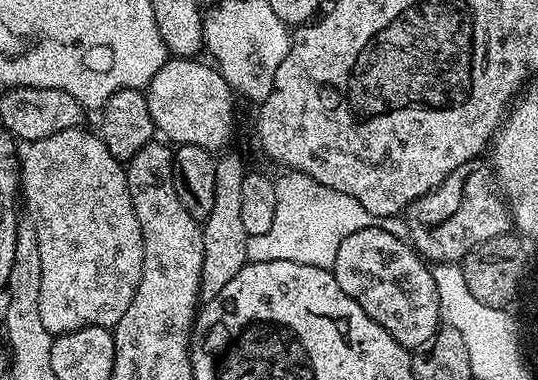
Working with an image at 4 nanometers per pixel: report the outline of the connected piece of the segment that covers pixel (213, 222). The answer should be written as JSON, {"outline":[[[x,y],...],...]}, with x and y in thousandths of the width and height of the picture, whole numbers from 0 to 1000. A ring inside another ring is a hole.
{"outline":[[[413,403],[396,429],[400,458],[400,500],[396,505],[396,534],[392,558],[377,576],[374,618],[377,621],[377,726],[374,729],[375,797],[390,795],[422,745],[446,716],[450,700],[457,697],[459,642],[465,618],[452,600],[452,474],[459,455],[459,439],[448,429],[441,405]]]}

